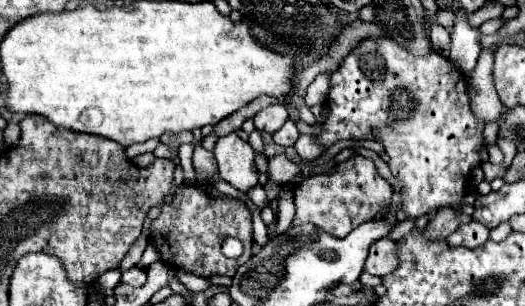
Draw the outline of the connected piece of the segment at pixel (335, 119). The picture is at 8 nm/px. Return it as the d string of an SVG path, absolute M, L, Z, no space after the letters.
M368 38L364 42L360 42L344 60L344 64L340 64L340 68L332 74L330 78L330 90L328 90L328 118L324 120L322 124L322 132L316 136L320 140L320 144L324 148L328 146L334 146L336 142L340 140L374 140L374 142L380 142L388 154L388 166L390 166L390 172L392 176L402 184L402 190L400 190L400 210L410 218L418 218L418 216L424 216L428 212L434 212L438 208L444 208L444 206L456 206L462 202L462 198L466 196L466 188L468 188L468 178L472 174L472 170L482 162L480 160L480 150L486 146L484 142L484 126L486 122L478 120L478 116L472 112L470 108L470 92L468 92L468 86L466 86L466 80L462 76L460 70L456 70L456 66L446 58L442 56L440 52L432 50L428 56L412 56L406 48L402 48L400 44L396 44L394 40L390 38Z

